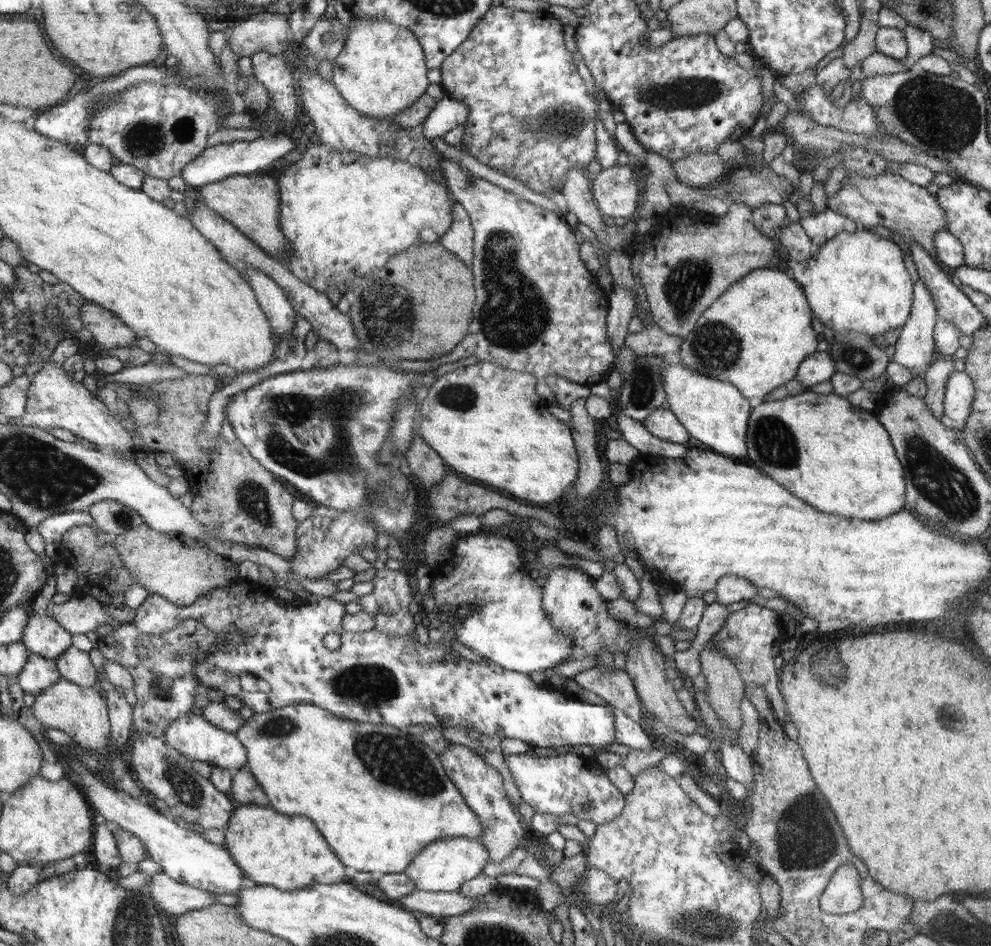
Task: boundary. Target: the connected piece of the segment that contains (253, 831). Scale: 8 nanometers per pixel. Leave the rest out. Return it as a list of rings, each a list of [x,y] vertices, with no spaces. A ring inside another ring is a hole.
[[[238,806],[233,819],[226,826],[224,846],[233,856],[234,862],[242,868],[242,873],[246,875],[247,880],[254,885],[272,886],[280,891],[298,891],[309,885],[334,885],[344,880],[344,864],[330,850],[330,846],[320,836],[312,820],[304,816],[280,814],[270,806]]]

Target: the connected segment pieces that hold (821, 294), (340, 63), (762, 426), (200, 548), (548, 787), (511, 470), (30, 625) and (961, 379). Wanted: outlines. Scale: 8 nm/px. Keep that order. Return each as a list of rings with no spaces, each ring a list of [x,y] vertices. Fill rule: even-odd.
[[[857,230],[854,234],[842,232],[826,245],[822,245],[808,260],[787,260],[787,263],[792,268],[794,278],[801,283],[802,290],[805,290],[809,305],[815,310],[814,316],[820,318],[819,322],[832,331],[850,330],[874,337],[904,327],[911,316],[914,284],[910,280],[910,274],[906,272],[902,250],[894,241],[877,235],[874,230]]]
[[[369,18],[349,27],[344,48],[334,60],[331,82],[350,106],[370,118],[391,119],[426,93],[430,68],[425,62],[424,48],[413,32],[392,22]]]
[[[808,390],[795,396],[788,396],[786,399],[755,402],[752,407],[752,416],[749,418],[748,436],[745,441],[750,448],[748,460],[754,462],[754,466],[758,466],[758,470],[762,470],[764,474],[770,474],[770,478],[774,478],[776,482],[782,482],[782,486],[786,486],[786,490],[790,490],[790,494],[798,494],[798,498],[802,498],[806,504],[814,506],[816,510],[822,510],[824,514],[836,514],[836,516],[857,518],[858,520],[883,520],[883,518],[901,512],[906,504],[904,502],[904,484],[906,484],[904,468],[897,457],[889,431],[885,429],[885,425],[877,418],[875,412],[852,406],[848,399],[841,395],[816,394]]]
[[[146,522],[138,528],[117,535],[113,544],[136,583],[144,586],[152,594],[163,596],[179,608],[192,606],[196,599],[209,593],[209,590],[241,580],[238,570],[230,568],[230,561],[213,552],[208,545],[196,539],[172,537],[154,530]]]
[[[531,752],[504,753],[508,770],[515,780],[522,800],[535,812],[542,814],[572,814],[579,820],[604,825],[621,817],[625,810],[625,794],[614,786],[612,779],[594,757],[582,757],[576,753],[537,757]]]
[[[478,362],[472,366],[464,366],[458,370],[452,370],[440,376],[430,388],[428,394],[423,397],[422,406],[420,406],[420,430],[419,434],[426,444],[429,444],[442,457],[448,469],[464,480],[476,484],[499,490],[502,494],[507,494],[511,498],[524,500],[524,502],[534,502],[534,504],[546,504],[546,502],[558,502],[558,498],[566,498],[566,490],[574,486],[578,480],[578,474],[581,470],[580,456],[577,454],[576,440],[573,438],[572,428],[558,418],[558,414],[550,413],[550,406],[555,406],[555,402],[550,402],[550,398],[542,398],[538,394],[538,378],[532,373],[522,373],[505,367],[494,365],[490,362]]]
[[[32,614],[24,627],[22,642],[30,653],[56,659],[72,646],[72,634],[47,615]]]
[[[965,372],[950,373],[943,399],[943,412],[954,422],[959,430],[969,417],[974,402],[974,383]]]

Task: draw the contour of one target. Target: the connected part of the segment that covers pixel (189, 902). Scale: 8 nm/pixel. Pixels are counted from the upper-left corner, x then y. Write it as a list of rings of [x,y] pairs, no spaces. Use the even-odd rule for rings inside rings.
[[[163,873],[152,876],[143,891],[152,897],[154,904],[162,909],[167,918],[216,903],[212,893],[180,884]]]

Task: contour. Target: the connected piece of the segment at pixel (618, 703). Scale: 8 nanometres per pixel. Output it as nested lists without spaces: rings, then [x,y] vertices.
[[[600,666],[583,670],[575,674],[572,680],[597,694],[632,720],[642,720],[644,708],[626,671],[614,668],[612,673],[608,673],[606,666]]]

